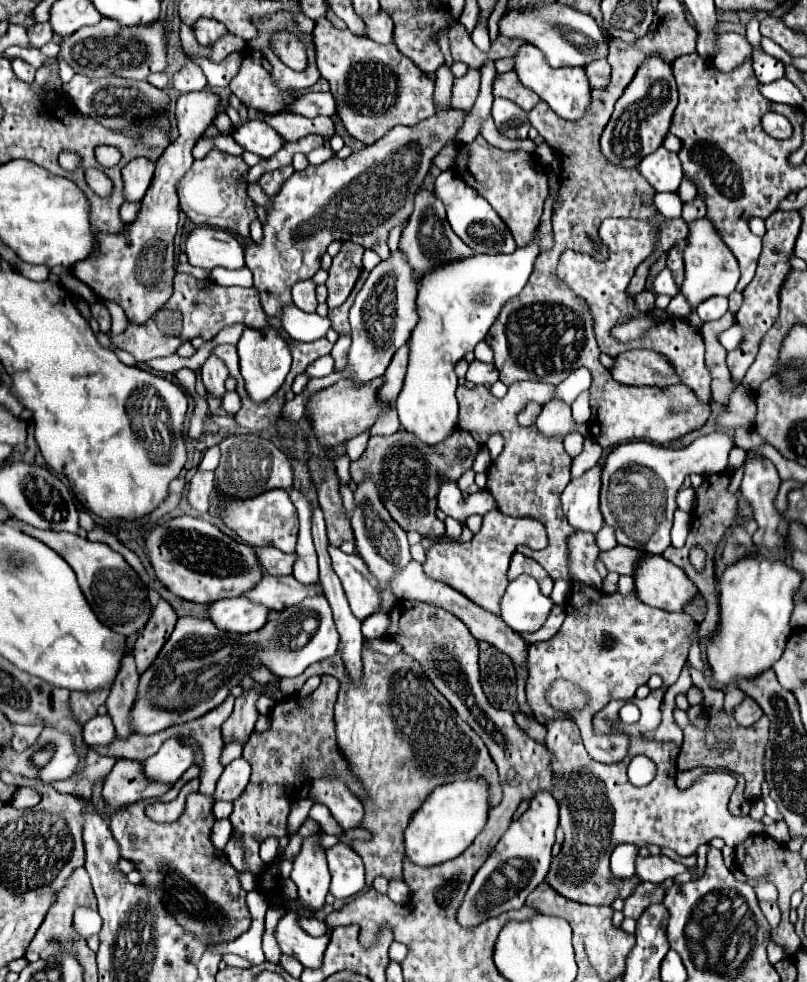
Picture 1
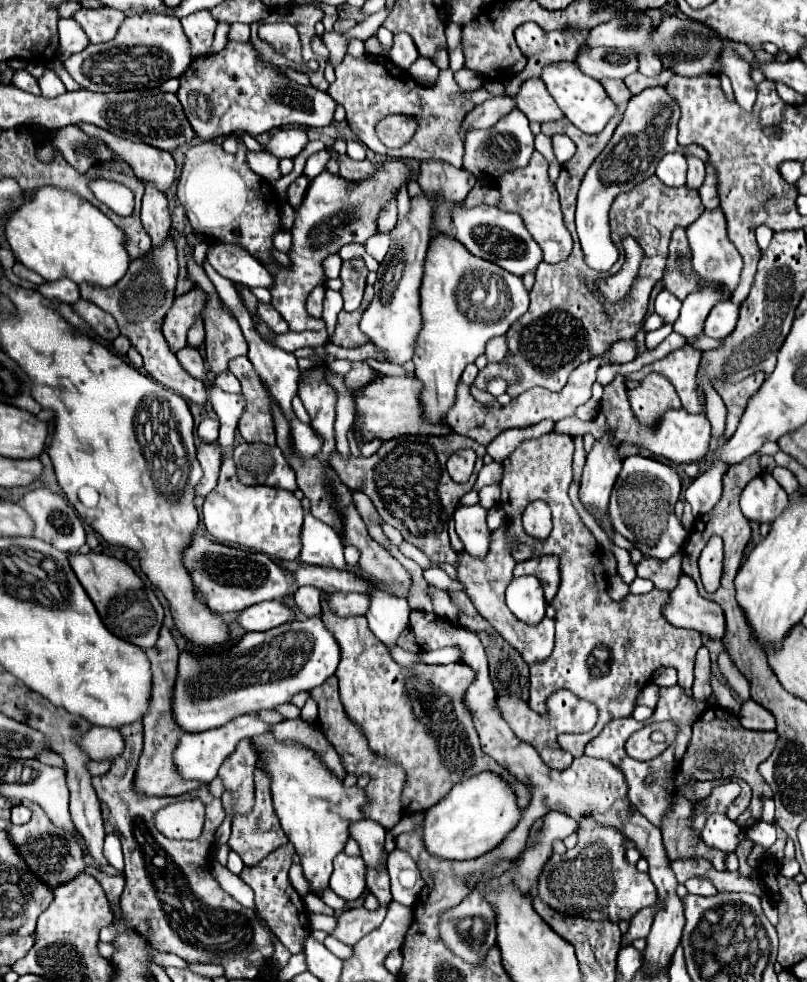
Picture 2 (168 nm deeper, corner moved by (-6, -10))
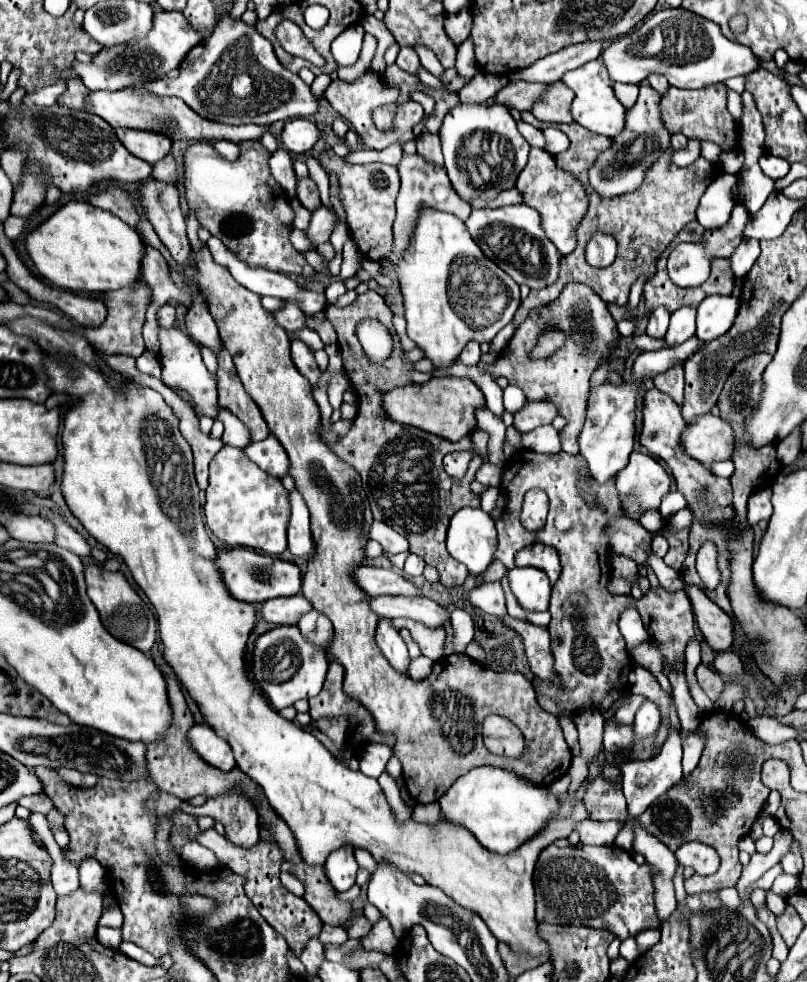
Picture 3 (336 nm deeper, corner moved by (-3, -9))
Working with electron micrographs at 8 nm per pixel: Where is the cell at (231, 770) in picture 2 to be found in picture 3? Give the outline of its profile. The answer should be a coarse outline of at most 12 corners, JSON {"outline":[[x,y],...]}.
{"outline":[[239,791],[209,799],[203,807],[183,803],[193,815],[223,823],[239,847],[259,841],[257,809]]}

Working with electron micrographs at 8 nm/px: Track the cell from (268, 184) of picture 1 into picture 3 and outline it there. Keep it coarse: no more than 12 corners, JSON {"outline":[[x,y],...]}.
{"outline":[[311,177],[297,179],[297,199],[309,211],[321,205]]}

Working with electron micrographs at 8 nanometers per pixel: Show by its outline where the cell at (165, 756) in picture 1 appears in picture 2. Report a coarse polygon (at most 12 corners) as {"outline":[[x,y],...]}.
{"outline":[[256,714],[184,732],[174,752],[188,780],[212,782],[242,738],[270,730]]}

